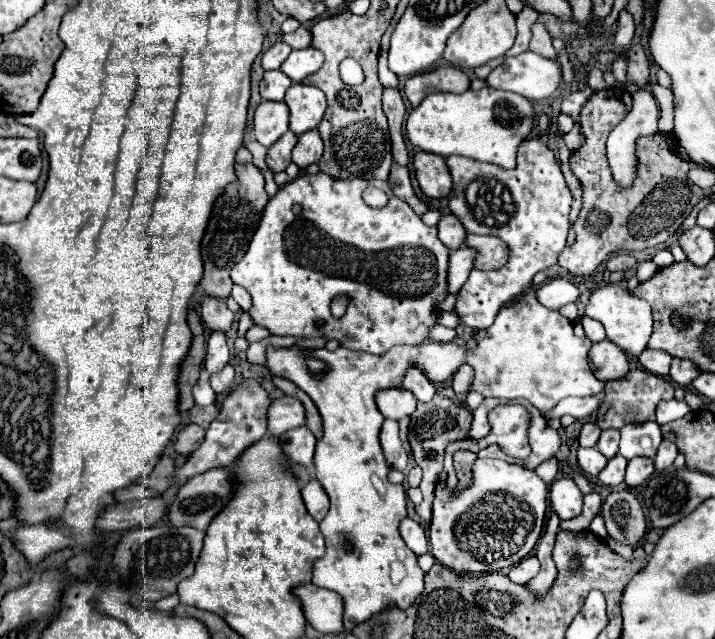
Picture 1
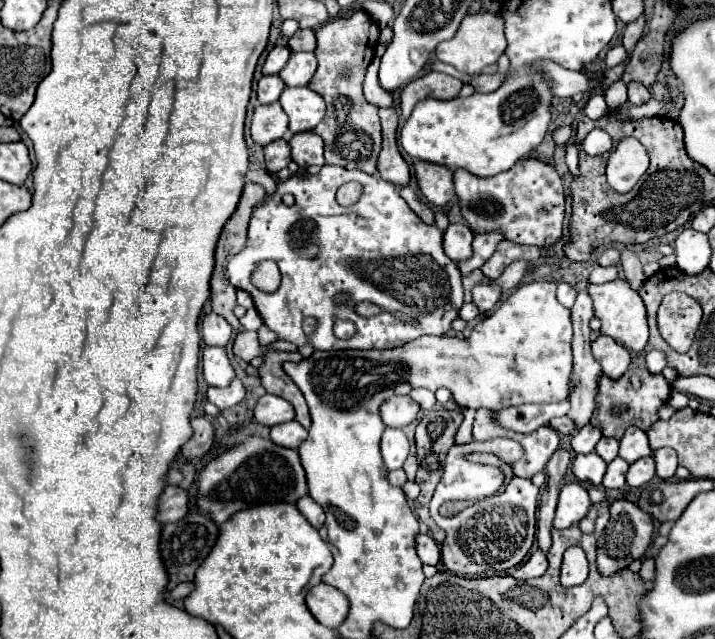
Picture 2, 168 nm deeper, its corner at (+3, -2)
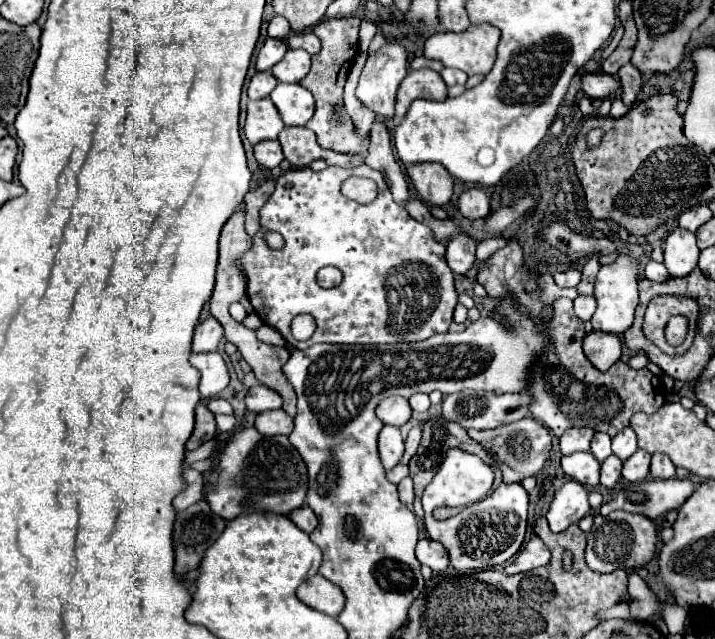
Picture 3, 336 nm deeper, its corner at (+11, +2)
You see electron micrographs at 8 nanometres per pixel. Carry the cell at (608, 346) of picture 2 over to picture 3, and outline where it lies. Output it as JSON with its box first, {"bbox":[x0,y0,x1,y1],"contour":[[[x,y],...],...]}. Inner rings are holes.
{"bbox":[584,332,622,372],"contour":[[[588,332],[584,336],[584,354],[586,358],[602,372],[606,372],[622,354],[622,342],[616,334],[606,332]]]}

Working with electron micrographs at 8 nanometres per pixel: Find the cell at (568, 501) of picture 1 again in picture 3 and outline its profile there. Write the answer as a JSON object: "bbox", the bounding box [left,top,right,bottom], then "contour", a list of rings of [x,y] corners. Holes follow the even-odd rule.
{"bbox":[546,480,588,532],"contour":[[[566,480],[556,490],[546,518],[554,532],[562,532],[570,524],[578,524],[580,518],[584,518],[588,512],[588,490],[576,480]]]}

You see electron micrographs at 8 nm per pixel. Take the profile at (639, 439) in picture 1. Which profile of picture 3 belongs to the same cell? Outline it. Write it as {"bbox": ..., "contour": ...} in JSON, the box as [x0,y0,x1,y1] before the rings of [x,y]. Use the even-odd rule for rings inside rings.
{"bbox":[612,428,638,460],"contour":[[[624,428],[620,434],[612,438],[612,452],[620,460],[628,460],[636,450],[638,450],[638,444],[636,444],[636,434],[632,428]]]}

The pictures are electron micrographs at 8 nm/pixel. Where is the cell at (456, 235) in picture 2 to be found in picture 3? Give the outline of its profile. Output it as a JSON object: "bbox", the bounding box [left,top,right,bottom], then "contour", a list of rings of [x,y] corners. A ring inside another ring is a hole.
{"bbox":[446,234,476,276],"contour":[[[458,234],[446,246],[446,260],[454,274],[466,276],[476,264],[476,242],[466,234]]]}

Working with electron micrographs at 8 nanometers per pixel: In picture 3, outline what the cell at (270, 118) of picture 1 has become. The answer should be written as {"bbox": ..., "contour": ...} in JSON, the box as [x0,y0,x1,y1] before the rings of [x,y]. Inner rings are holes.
{"bbox":[244,98,284,144],"contour":[[[270,98],[248,102],[244,132],[250,144],[258,144],[262,140],[276,140],[282,128],[284,128],[284,122],[276,106],[270,102]]]}

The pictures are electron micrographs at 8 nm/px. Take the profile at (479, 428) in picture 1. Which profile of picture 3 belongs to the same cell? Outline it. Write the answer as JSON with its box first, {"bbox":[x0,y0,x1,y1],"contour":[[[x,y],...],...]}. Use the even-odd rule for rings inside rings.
{"bbox":[468,418,552,484],"contour":[[[522,418],[518,422],[498,426],[492,430],[468,430],[468,434],[472,440],[480,442],[484,450],[492,454],[496,466],[502,472],[502,482],[506,484],[520,482],[526,476],[536,476],[544,468],[544,462],[548,460],[550,450],[552,450],[552,436],[548,428],[544,428],[534,418]]]}

